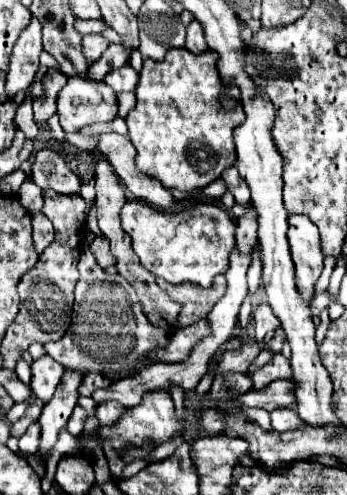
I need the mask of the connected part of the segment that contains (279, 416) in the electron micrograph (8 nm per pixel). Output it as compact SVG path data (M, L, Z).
M276 408L270 412L270 420L272 420L272 428L278 432L284 430L296 430L300 426L304 426L302 418L298 418L298 414L294 414L294 410L290 408Z

